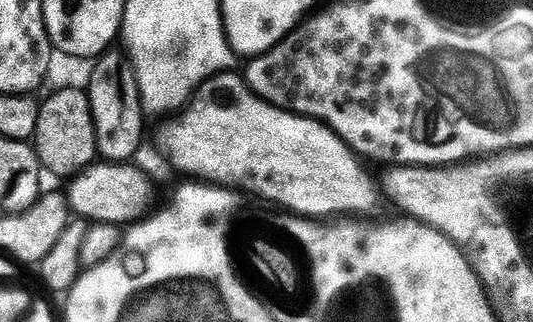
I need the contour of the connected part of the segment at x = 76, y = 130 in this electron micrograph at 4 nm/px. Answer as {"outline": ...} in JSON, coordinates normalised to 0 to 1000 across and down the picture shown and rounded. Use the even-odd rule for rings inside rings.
{"outline":[[[126,270],[120,283],[92,298],[88,311],[79,311],[62,453],[83,522],[103,516],[124,550],[139,550],[180,503],[186,466],[161,280],[139,283]]]}

